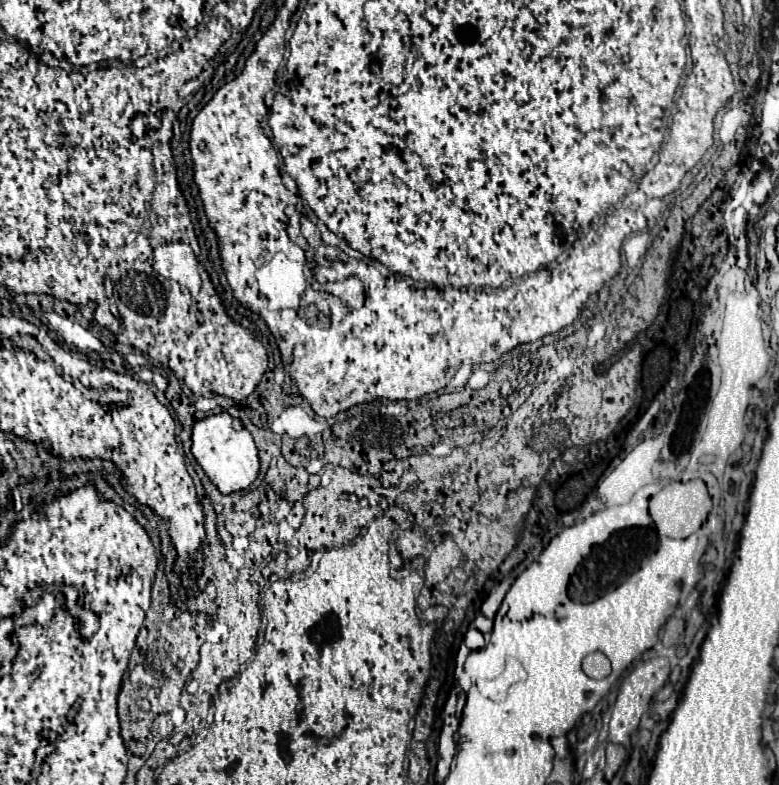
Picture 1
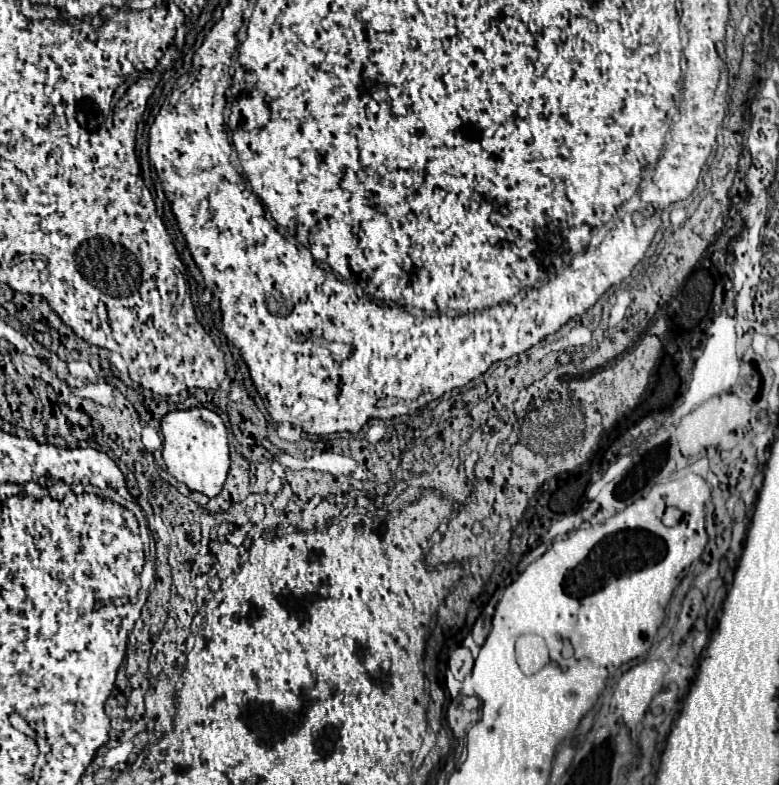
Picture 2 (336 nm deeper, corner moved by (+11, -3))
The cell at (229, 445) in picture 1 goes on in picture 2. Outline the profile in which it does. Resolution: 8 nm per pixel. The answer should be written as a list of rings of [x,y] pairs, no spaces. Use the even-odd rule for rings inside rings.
[[[194,407],[186,411],[172,411],[162,419],[164,449],[162,457],[168,471],[192,491],[198,491],[206,497],[216,497],[222,491],[230,469],[228,455],[228,431],[224,421],[210,409]]]

